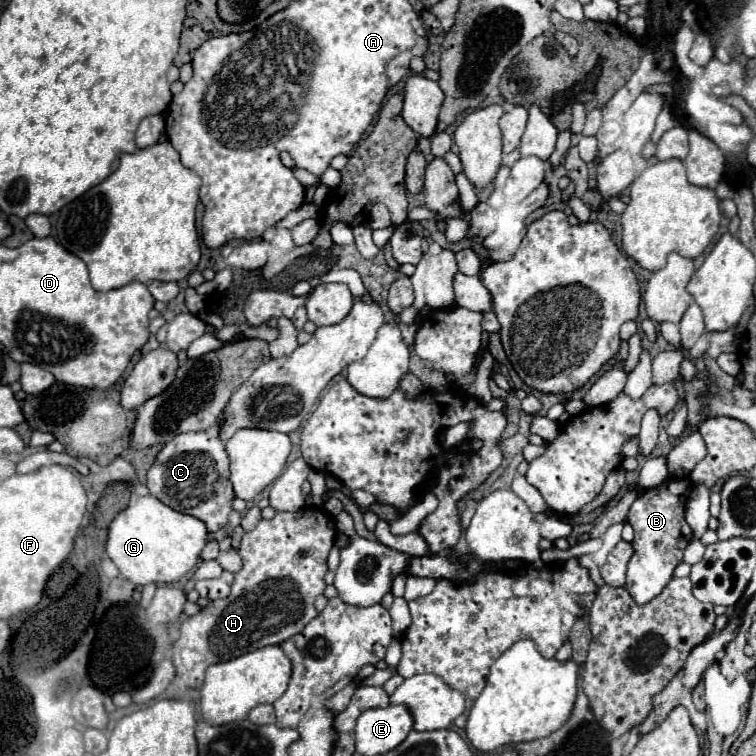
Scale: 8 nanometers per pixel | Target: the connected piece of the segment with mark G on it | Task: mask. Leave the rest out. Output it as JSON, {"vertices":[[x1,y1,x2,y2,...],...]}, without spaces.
{"vertices":[[146,494,134,500,112,520,106,552,118,566,120,574,134,584,172,584,196,566,198,556,206,546,206,534,208,530,198,518,180,514,152,494]]}

